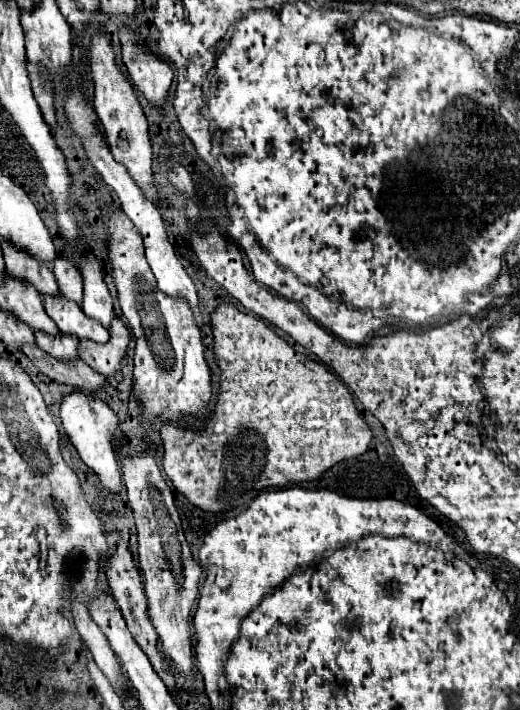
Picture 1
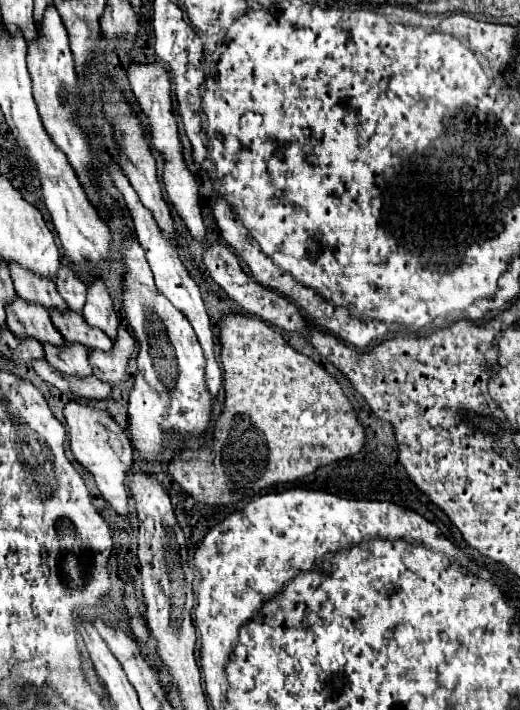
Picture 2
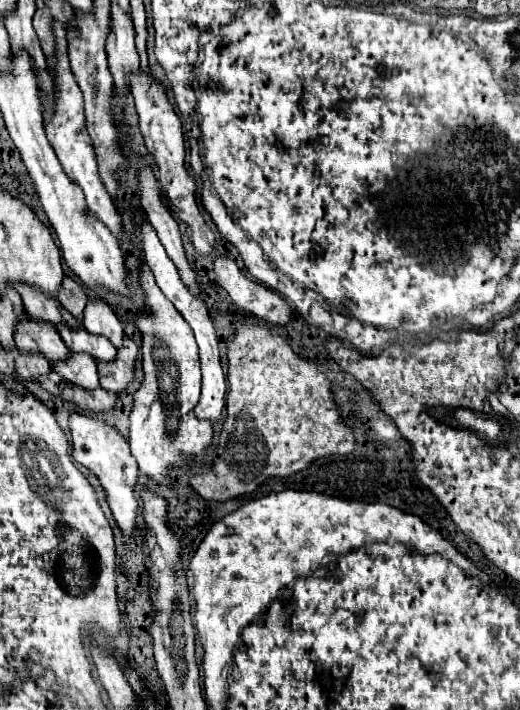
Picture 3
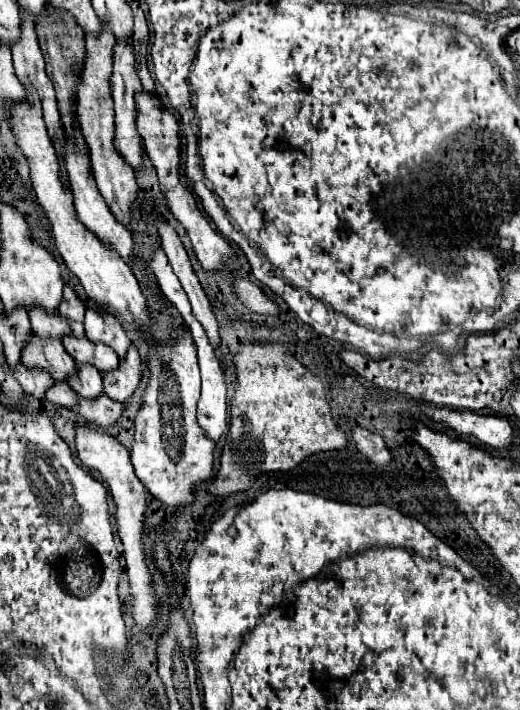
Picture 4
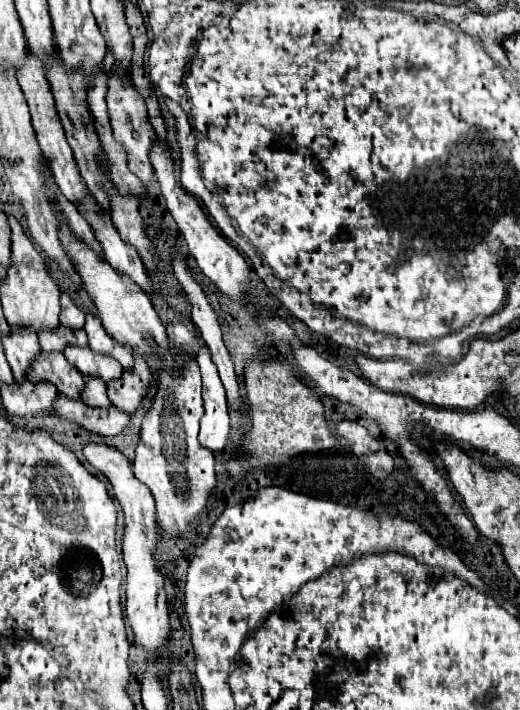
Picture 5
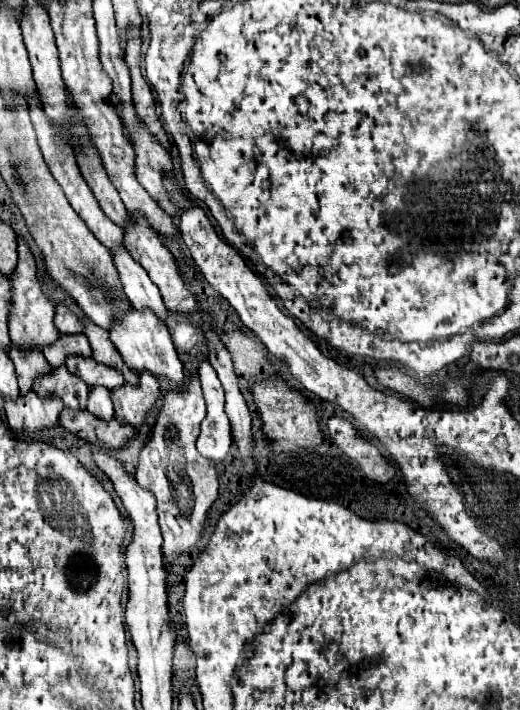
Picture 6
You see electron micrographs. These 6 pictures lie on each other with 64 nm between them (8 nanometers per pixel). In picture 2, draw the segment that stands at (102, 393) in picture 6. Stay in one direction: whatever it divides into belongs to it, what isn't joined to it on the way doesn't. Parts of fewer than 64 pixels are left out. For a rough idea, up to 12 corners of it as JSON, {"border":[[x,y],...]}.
{"border":[[42,344],[52,368],[90,376],[88,348]]}

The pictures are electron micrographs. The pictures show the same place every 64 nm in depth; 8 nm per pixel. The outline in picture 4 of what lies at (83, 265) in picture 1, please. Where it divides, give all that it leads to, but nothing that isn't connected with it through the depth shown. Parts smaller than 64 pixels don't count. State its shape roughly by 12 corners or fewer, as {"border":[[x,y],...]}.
{"border":[[88,308],[90,340],[108,344],[120,358],[130,340],[112,314]]}

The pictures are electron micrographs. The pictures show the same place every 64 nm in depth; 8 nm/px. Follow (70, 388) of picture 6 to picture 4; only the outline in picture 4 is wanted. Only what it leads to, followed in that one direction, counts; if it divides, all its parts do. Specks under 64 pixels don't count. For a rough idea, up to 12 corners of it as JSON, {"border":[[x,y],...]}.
{"border":[[36,334],[22,348],[22,362],[48,368],[52,378],[66,382],[76,362],[60,338]]}

